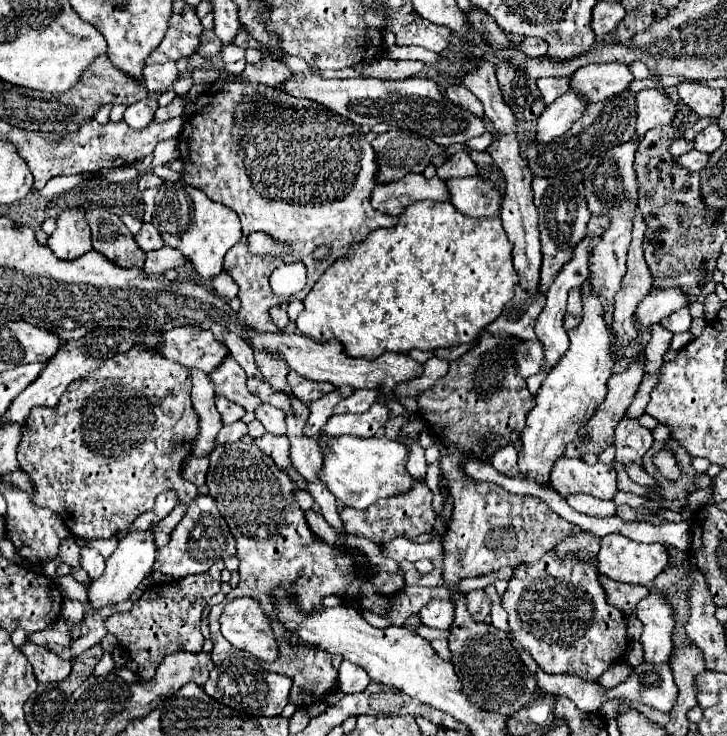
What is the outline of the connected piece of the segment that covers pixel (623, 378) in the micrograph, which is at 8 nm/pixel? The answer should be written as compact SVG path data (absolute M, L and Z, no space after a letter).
M639 354L639 356L635 358L635 362L629 366L629 370L611 376L611 380L609 380L609 384L607 384L607 386L609 386L609 392L607 392L605 400L599 404L597 412L589 418L589 422L577 432L575 440L573 440L571 444L567 444L567 450L565 450L563 456L567 456L567 458L577 458L577 456L583 454L583 452L601 454L607 446L613 444L615 426L617 426L619 420L625 416L625 410L629 408L629 404L631 404L631 400L633 400L633 396L635 396L635 390L637 390L639 382L643 380L643 364L645 364L645 356Z

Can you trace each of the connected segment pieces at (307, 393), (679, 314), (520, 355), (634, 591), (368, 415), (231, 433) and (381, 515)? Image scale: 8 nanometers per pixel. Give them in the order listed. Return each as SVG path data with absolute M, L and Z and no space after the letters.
M289 372L287 382L289 382L293 394L295 394L299 400L303 400L305 404L309 404L309 402L317 400L319 396L323 396L323 394L335 390L335 386L331 386L331 384L327 384L327 382L313 382L313 380L307 380L307 378L299 376L297 372Z
M681 308L681 310L673 312L671 316L665 316L659 324L661 324L665 330L673 332L673 334L687 332L689 326L691 326L691 314L689 314L689 308Z
M527 340L527 342L517 344L513 348L511 356L517 358L517 362L515 362L517 374L521 378L529 378L539 372L539 366L543 362L543 348L541 348L539 340Z
M599 574L599 582L605 590L607 602L619 608L625 616L635 612L635 606L643 596L647 596L647 586L635 586L635 584L623 584L623 582L613 582L611 578Z
M375 402L367 412L363 414L337 414L329 418L329 422L323 426L321 434L329 436L341 436L351 434L359 438L373 438L389 420L389 408Z
M239 420L231 426L223 426L217 434L216 443L217 444L233 444L238 442L247 434L247 426Z
M417 482L417 484L413 484L413 488L409 492L391 496L387 500L379 500L379 502L371 504L371 508L367 508L367 510L345 508L341 512L343 530L347 534L357 534L357 536L375 540L377 546L383 546L399 536L417 538L421 534L431 534L433 526L435 526L435 518L437 518L433 506L431 506L431 500L433 500L433 492L429 490L429 486L425 482Z

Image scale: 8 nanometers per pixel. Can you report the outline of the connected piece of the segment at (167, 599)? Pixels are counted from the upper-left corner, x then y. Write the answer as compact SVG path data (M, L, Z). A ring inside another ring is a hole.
M215 562L207 572L185 576L183 580L173 580L167 584L155 584L143 592L143 596L133 604L129 614L113 614L105 626L111 634L117 636L119 644L129 652L129 658L139 664L137 674L143 672L143 682L155 676L157 666L167 654L177 650L199 652L203 646L203 636L199 632L201 612L205 604L221 592L221 572L225 564ZM147 678L147 680L145 680Z

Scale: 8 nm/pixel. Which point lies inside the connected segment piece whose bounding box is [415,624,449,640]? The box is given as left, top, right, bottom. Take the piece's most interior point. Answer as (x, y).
(428, 633)

